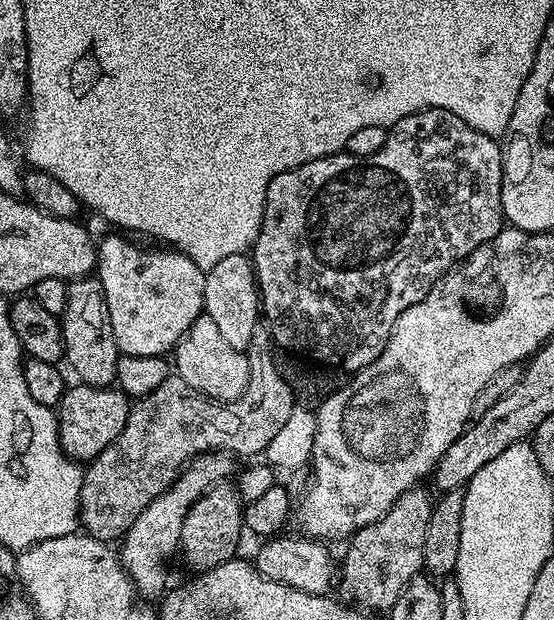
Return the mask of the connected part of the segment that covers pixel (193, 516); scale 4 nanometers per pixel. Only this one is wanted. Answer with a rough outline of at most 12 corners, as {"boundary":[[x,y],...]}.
{"boundary":[[203,492],[183,518],[179,555],[204,573],[238,554],[241,494]]}

